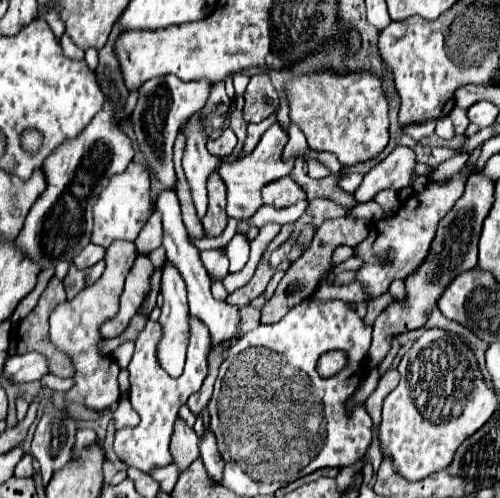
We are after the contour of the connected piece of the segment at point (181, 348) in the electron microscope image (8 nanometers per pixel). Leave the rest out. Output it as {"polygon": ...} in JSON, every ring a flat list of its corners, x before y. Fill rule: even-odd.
{"polygon":[[169,262,163,266,163,306,161,306,161,328,163,336,161,342,157,344,157,360,161,360,163,370,167,370,173,378,181,376,183,364,185,364,185,352,187,352,187,342,189,342,189,308,187,308,187,294,185,294,185,282,181,280,181,274,169,266]]}

